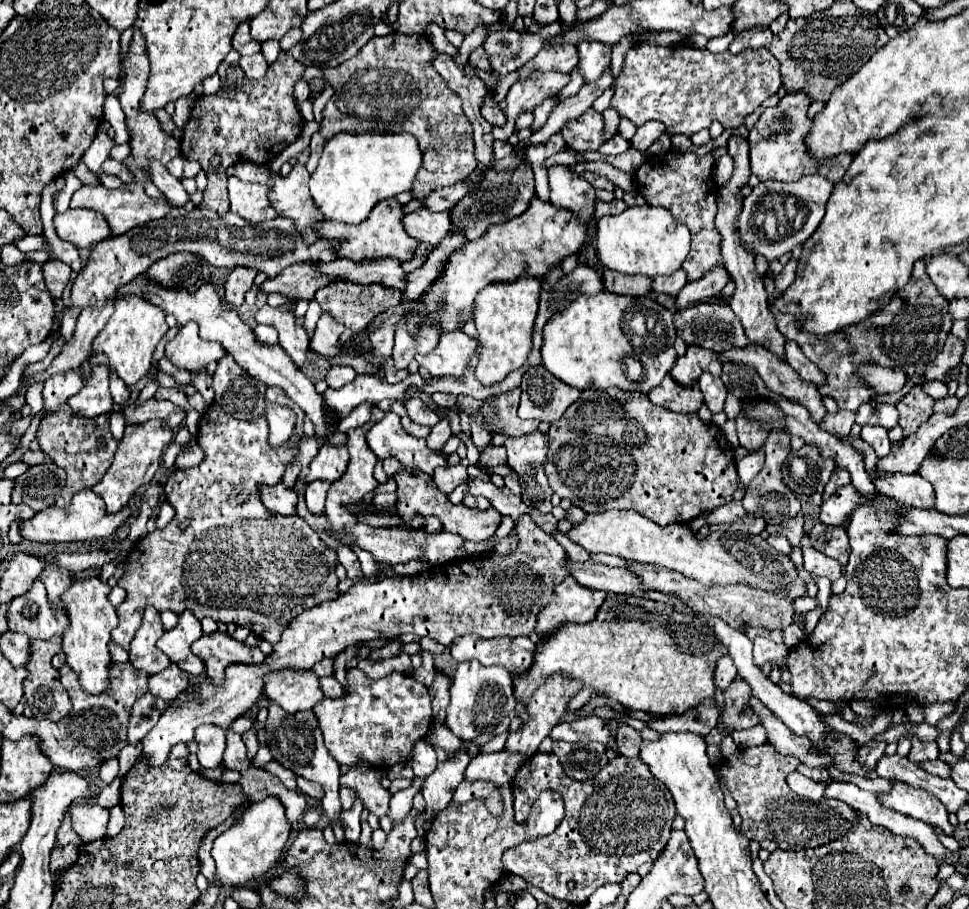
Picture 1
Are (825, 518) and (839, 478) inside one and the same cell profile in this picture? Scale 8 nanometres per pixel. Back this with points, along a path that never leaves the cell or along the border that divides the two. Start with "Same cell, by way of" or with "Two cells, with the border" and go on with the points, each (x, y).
Two cells, with the border (823, 501), (826, 501), (828, 500), (828, 498), (831, 498), (832, 494), (835, 494), (836, 490), (838, 490), (842, 486), (851, 484)

